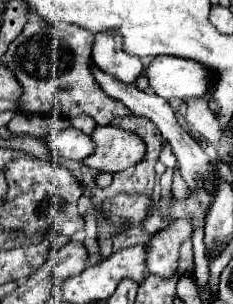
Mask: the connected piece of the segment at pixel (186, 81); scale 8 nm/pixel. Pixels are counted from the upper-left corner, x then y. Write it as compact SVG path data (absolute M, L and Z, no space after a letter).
M158 56L146 66L150 88L164 100L202 98L214 90L216 70L180 56Z

